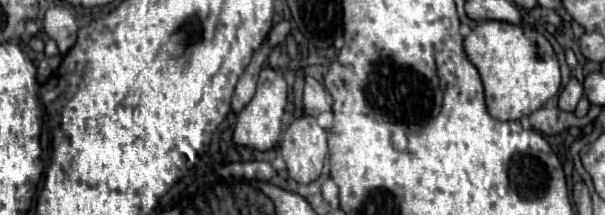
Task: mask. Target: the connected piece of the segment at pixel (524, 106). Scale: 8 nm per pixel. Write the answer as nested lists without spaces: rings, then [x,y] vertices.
[[[497,20],[481,22],[465,38],[465,54],[481,74],[481,80],[485,86],[487,110],[497,120],[519,120],[523,116],[529,116],[531,112],[545,106],[545,102],[553,98],[561,88],[561,72],[559,72],[559,62],[553,52],[553,46],[547,42],[545,36],[531,32],[523,26],[515,26],[509,22],[497,22]]]

